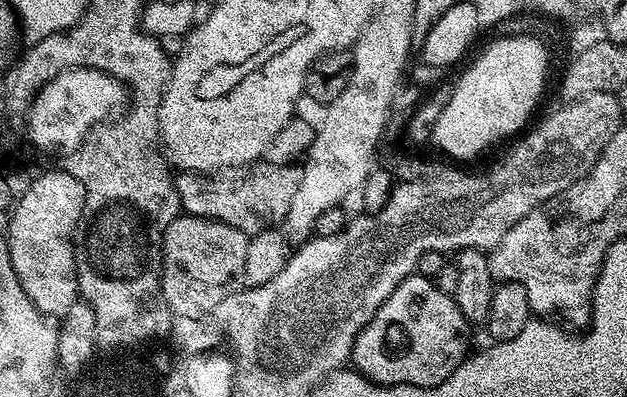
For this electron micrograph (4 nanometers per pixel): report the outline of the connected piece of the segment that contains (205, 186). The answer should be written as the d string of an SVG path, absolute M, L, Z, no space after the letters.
M259 159L253 165L243 165L217 175L182 171L174 177L174 186L182 208L189 216L228 223L244 234L253 235L285 222L301 178L302 171L297 164L273 165Z

